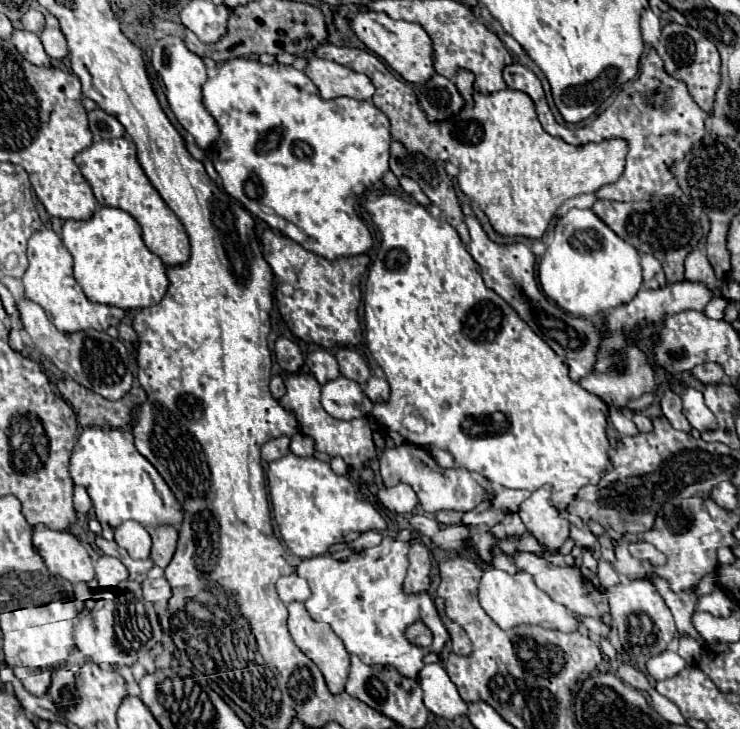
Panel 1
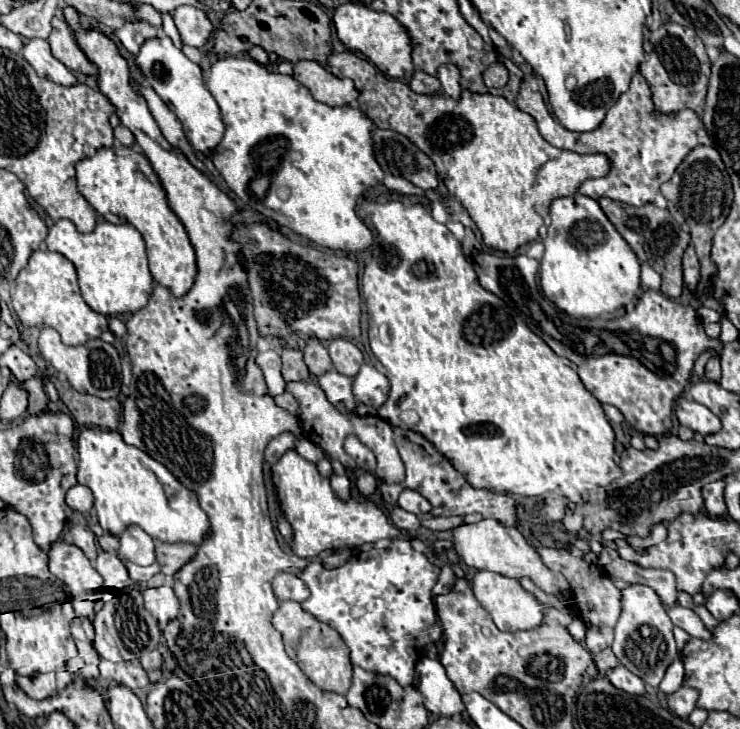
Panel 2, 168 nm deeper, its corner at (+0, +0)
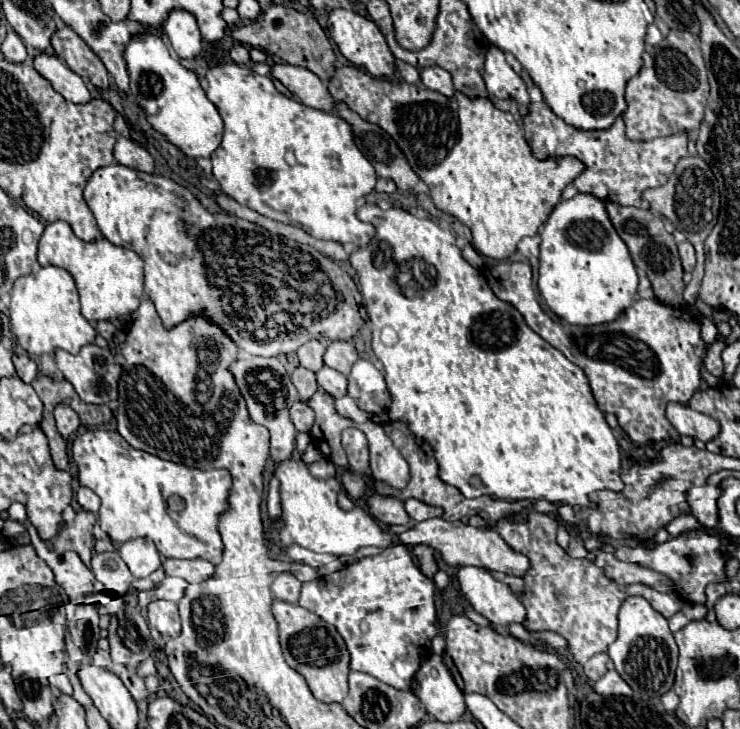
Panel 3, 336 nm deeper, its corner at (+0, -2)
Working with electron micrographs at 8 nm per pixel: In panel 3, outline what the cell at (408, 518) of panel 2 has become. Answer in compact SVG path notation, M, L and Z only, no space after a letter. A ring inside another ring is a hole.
M374 494L366 500L368 512L382 524L408 524L410 516L404 510L404 502L394 496Z

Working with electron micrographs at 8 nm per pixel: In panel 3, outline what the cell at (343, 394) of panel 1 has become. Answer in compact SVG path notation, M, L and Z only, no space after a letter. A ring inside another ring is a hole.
M322 366L318 372L316 372L316 380L318 384L332 396L332 398L342 398L346 396L346 376L340 374L338 370L334 368L328 368L328 366Z

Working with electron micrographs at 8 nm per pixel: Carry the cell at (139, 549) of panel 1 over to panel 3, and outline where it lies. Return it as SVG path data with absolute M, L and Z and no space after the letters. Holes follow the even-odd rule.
M136 538L120 546L120 558L126 562L134 578L146 578L162 566L162 558L148 538Z

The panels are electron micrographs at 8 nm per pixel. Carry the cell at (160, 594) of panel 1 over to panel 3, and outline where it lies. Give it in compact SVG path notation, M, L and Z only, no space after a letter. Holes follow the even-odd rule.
M156 600L148 604L148 622L164 638L174 638L180 634L180 616L176 602Z

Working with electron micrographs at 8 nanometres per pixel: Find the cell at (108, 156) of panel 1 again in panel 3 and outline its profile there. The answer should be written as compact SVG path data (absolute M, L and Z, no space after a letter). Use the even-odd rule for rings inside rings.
M120 164L96 170L84 188L84 200L104 238L116 246L134 250L144 260L144 294L154 302L164 328L170 330L192 316L204 316L210 322L220 324L240 352L280 356L296 352L308 336L328 342L352 340L368 320L354 280L328 256L294 240L286 240L284 250L284 242L278 234L226 212L208 214L208 224L188 224L188 220L180 220L180 216L176 216L176 208L168 204L172 196L184 196L184 186L162 176L120 168Z

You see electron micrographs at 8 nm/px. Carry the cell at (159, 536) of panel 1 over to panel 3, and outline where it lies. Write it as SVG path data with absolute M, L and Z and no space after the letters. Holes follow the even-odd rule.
M166 560L164 570L168 576L180 576L186 582L204 582L214 576L214 566L208 560Z

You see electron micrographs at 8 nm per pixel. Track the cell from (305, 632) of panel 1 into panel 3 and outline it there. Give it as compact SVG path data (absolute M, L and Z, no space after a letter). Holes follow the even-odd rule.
M282 600L272 602L272 614L280 628L280 644L286 662L306 678L306 684L314 698L320 702L342 702L348 694L348 672L350 672L350 656L342 636L332 628L332 624L324 622L314 612L298 604L288 604Z

